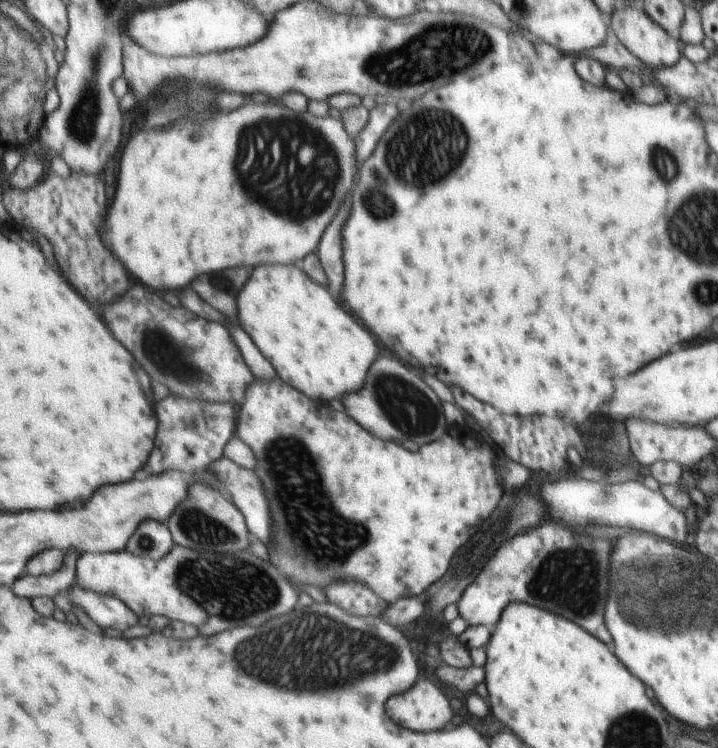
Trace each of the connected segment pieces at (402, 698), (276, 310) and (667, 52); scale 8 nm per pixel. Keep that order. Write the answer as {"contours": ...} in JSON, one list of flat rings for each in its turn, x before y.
{"contours":[[[417,680,409,691,389,700,389,716,413,732,441,730,453,718,447,698,429,680]],[[261,264,255,268,253,276,241,290,237,298,237,310,239,310,239,322,243,330,251,336,251,340,257,344,257,348,263,352,265,358,273,362,279,376,293,384,297,390,305,392,307,396,329,404,335,398,344,397,345,392,357,390,365,380,371,360,375,358,377,346,367,330,363,330,347,312,343,306,339,306,333,296,329,294,327,286,313,281,298,264,283,266,283,264]],[[638,4,631,7,618,6,610,16,609,25,623,48,641,62,640,67,644,71,647,70,647,67,651,69,667,68,679,60,681,54,677,51,677,40,670,37,660,26,657,26]]]}

